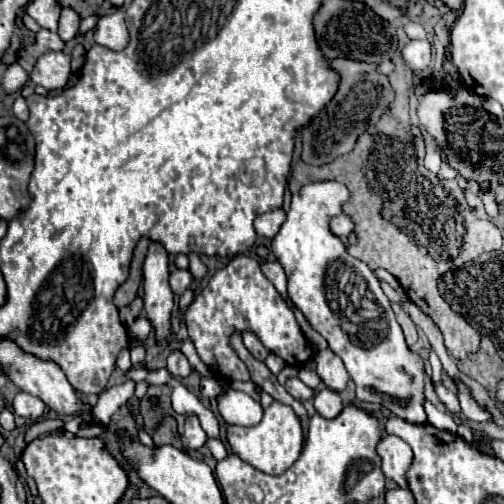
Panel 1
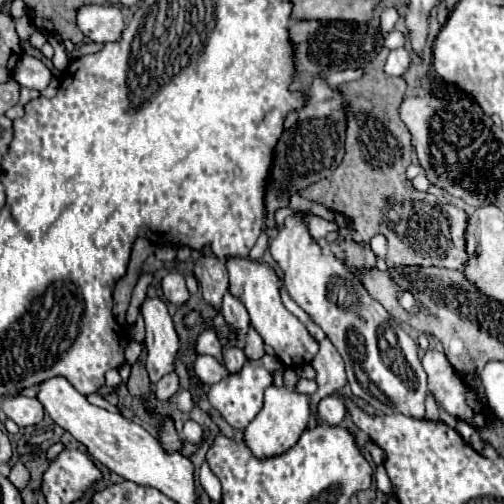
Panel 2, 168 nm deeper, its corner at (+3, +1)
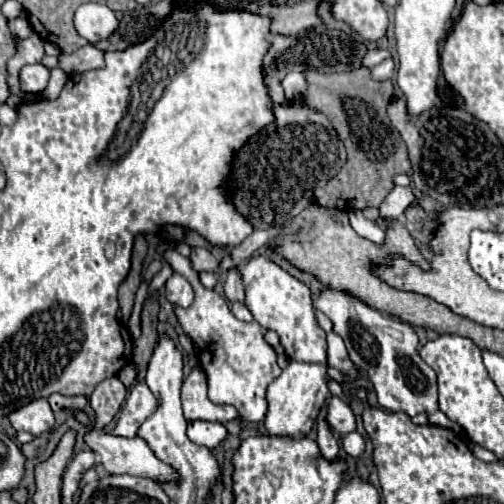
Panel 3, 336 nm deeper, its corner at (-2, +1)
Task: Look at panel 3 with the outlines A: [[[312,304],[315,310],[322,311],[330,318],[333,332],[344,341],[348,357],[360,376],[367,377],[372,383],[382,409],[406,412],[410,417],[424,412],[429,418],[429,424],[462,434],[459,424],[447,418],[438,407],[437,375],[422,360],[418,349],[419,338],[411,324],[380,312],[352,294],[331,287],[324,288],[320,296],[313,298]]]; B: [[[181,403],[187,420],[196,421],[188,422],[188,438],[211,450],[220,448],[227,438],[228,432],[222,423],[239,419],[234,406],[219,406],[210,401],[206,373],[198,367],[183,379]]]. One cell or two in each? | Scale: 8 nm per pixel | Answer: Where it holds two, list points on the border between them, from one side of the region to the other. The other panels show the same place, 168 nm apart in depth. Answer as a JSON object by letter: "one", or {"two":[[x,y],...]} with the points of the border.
{"A":"one","B":{"two":[[194,420],[210,420],[221,424]]}}

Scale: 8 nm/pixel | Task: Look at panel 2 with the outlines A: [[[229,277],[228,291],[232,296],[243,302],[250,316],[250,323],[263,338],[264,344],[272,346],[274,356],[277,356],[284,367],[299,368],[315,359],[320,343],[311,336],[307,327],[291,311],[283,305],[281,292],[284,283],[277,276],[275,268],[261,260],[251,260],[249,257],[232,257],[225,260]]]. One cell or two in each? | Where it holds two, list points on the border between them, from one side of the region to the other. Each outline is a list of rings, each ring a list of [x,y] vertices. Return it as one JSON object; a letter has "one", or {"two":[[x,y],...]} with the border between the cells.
{"A":"one"}

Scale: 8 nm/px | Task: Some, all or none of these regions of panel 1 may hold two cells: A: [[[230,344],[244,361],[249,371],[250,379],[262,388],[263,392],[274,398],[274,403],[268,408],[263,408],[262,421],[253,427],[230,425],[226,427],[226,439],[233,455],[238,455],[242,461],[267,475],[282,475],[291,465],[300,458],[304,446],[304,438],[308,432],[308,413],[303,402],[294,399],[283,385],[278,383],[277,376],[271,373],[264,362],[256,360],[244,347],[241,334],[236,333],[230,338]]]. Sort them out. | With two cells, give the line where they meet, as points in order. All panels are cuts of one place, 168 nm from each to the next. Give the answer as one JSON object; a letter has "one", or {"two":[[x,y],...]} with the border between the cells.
{"A":{"two":[[274,400],[287,404],[292,409],[305,435]]}}

